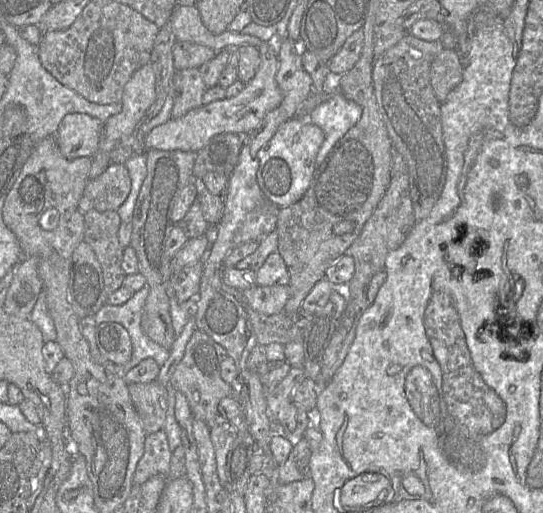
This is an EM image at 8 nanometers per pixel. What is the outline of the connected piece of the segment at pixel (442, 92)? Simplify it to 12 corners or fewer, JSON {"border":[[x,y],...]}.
{"border":[[443,49],[430,68],[443,103],[463,79],[462,57]]}

